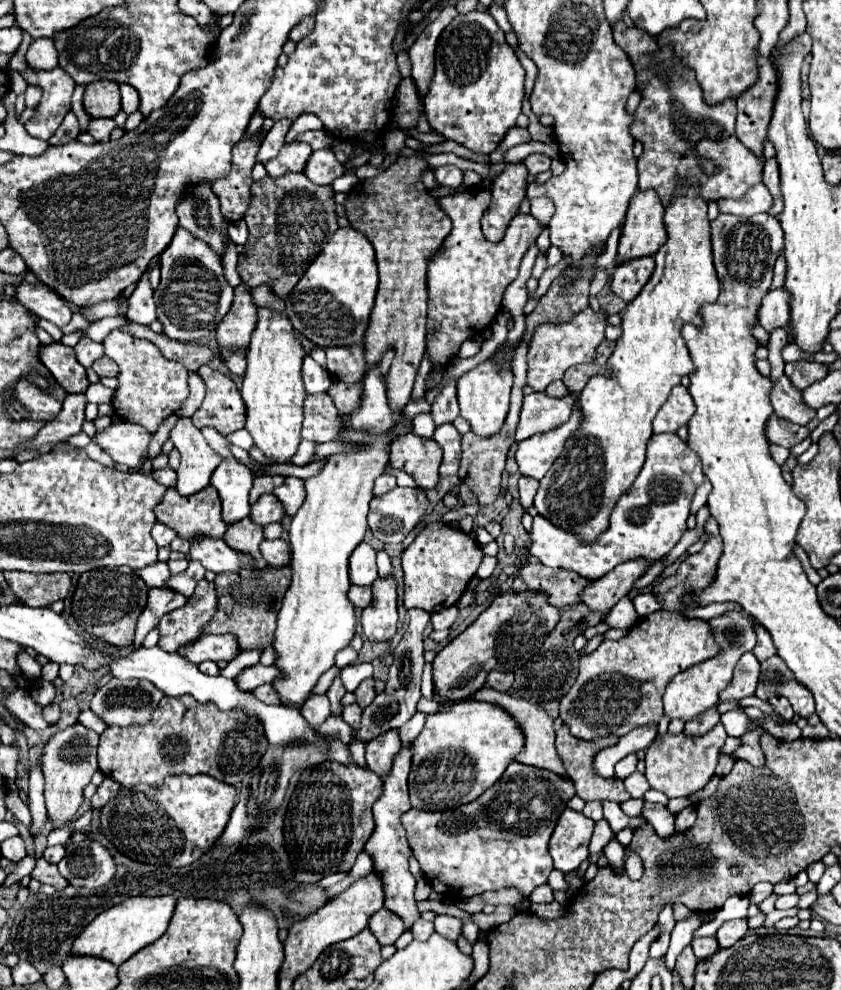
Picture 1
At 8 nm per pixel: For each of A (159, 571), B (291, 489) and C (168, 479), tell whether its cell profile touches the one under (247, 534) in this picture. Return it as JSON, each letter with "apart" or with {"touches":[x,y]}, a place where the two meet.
{"A":"apart","B":"apart","C":"apart"}

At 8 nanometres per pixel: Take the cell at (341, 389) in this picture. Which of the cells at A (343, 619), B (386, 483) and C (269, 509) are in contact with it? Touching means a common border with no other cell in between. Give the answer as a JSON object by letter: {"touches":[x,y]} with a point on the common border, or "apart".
{"A":{"touches":[361,401]},"B":"apart","C":"apart"}

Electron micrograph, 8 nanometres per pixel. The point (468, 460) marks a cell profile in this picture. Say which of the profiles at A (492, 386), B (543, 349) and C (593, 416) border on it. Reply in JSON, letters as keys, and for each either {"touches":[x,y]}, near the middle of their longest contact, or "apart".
{"A":{"touches":[505,416]},"B":{"touches":[526,362]},"C":"apart"}

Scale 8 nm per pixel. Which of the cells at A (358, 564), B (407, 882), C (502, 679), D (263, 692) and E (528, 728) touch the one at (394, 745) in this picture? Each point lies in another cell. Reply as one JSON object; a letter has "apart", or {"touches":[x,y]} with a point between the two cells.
{"A":"apart","B":{"touches":[392,762]},"C":"apart","D":"apart","E":"apart"}

